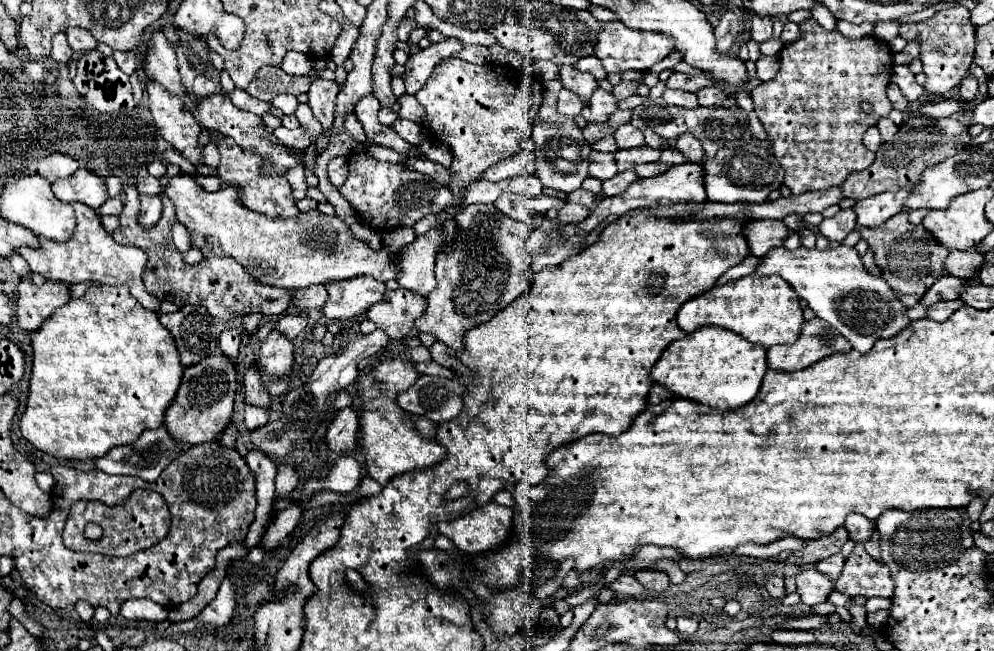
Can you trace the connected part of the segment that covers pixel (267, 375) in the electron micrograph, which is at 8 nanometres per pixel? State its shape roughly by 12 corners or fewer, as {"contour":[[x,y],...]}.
{"contour":[[272,330],[256,366],[272,396],[288,390],[276,382],[292,370],[292,342]]}

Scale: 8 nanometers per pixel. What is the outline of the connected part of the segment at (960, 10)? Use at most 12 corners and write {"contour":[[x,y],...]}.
{"contour":[[964,6],[902,24],[920,40],[930,94],[960,84],[974,58],[974,26]]}

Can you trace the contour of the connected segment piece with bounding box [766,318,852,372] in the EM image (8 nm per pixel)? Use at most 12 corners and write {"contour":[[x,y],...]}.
{"contour":[[820,318],[802,326],[790,346],[768,348],[774,370],[802,370],[850,352],[840,332]]}

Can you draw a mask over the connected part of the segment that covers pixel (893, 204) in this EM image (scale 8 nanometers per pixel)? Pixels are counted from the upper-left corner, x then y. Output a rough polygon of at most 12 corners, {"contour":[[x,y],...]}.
{"contour":[[908,188],[858,200],[858,226],[878,228],[904,212]]}

